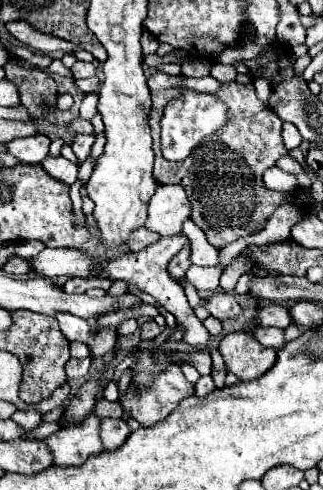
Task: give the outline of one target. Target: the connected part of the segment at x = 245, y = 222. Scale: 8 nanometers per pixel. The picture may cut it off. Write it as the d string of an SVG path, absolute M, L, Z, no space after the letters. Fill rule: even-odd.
M223 82L215 96L225 102L229 120L217 132L203 138L201 146L197 146L191 156L181 162L169 162L161 154L161 116L171 98L177 98L181 92L175 88L167 88L161 92L153 92L153 110L149 116L151 132L153 132L153 150L155 150L155 168L153 176L163 184L183 184L189 202L193 206L191 220L205 232L209 244L215 248L223 248L229 242L243 238L247 234L263 230L267 218L273 214L277 206L283 202L293 202L293 194L279 194L265 188L261 176L267 168L275 166L275 162L287 152L281 140L281 120L271 112L271 108L263 106L257 96L253 84L239 82Z

